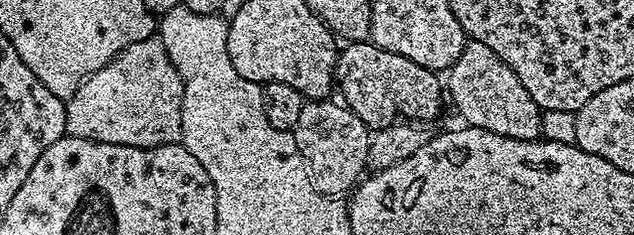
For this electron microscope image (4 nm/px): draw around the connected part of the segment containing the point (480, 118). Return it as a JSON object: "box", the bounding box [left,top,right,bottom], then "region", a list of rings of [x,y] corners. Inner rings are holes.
{"box":[446,40,542,141],"region":[[[465,40],[458,63],[447,70],[446,93],[451,104],[452,101],[456,104],[465,126],[494,131],[494,135],[506,135],[510,139],[523,141],[534,141],[541,136],[542,110],[538,103],[530,99],[530,91],[522,87],[518,75],[514,75],[514,71],[510,71],[510,67],[506,67],[506,63],[502,63],[502,59],[498,59],[498,55],[486,47],[486,43]]]}

